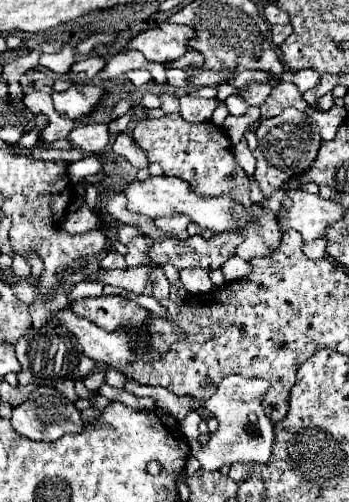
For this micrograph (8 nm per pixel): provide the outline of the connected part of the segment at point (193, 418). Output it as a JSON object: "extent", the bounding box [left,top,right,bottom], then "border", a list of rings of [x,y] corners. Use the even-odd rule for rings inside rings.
{"extent":[180,412,200,440],"border":[[[190,412],[182,422],[180,422],[180,428],[182,428],[182,434],[188,438],[188,440],[196,440],[200,436],[198,432],[198,424],[200,424],[200,416],[198,412]]]}

